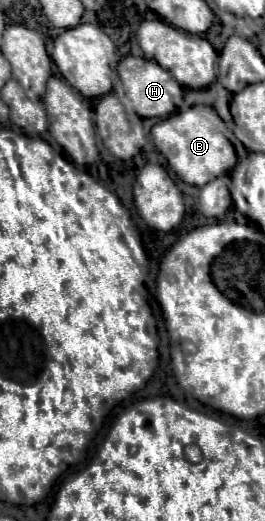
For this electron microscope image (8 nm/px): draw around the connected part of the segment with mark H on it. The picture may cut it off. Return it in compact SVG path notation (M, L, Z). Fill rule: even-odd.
M144 52L142 53L142 57L126 56L118 64L118 76L124 84L126 96L130 98L130 102L134 106L134 112L140 118L150 118L150 116L164 118L164 116L174 113L181 105L186 90L195 88L180 86L178 80L168 70L164 70L156 60L150 60L144 56Z

